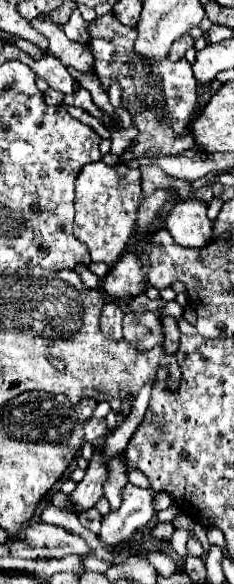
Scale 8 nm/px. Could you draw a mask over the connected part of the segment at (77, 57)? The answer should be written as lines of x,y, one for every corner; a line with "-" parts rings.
37,18
31,24
37,32
41,32
49,38
49,52
55,54
65,66
74,67
81,72
93,69
94,58
88,45
69,40
65,36
65,32
53,22
45,22
45,20

